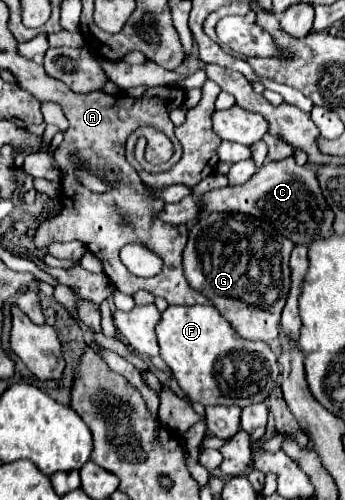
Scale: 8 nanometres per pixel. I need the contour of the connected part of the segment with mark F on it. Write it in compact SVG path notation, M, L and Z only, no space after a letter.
M168 306L156 326L156 336L160 346L160 358L168 364L180 388L192 402L200 402L204 406L224 404L244 408L256 402L264 402L276 386L280 370L272 348L266 342L250 342L240 338L230 322L224 320L214 306Z

